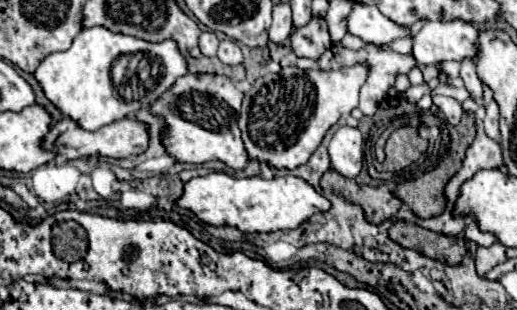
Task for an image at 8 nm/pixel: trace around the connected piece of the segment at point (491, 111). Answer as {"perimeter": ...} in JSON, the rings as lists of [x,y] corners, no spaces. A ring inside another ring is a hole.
{"perimeter":[[[495,100],[486,104],[486,118],[484,118],[484,128],[486,128],[486,136],[492,140],[500,140],[499,129],[499,106]]]}

